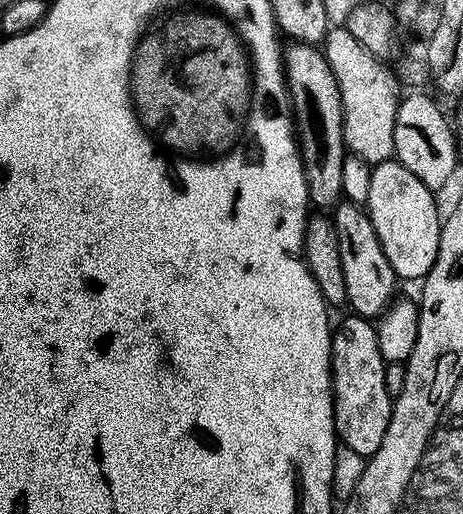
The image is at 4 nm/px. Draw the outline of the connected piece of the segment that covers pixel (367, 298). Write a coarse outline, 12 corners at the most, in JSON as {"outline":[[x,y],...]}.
{"outline":[[360,204],[332,213],[348,307],[377,318],[393,303],[393,273]]}

